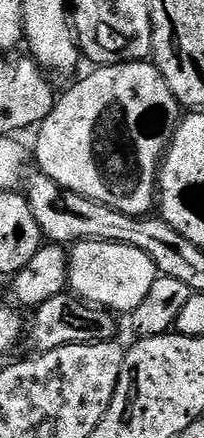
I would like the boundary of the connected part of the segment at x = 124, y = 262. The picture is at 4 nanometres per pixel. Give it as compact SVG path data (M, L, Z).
M78 241L71 246L68 272L68 284L75 296L116 315L131 315L146 299L158 276L150 255L138 251L138 247L105 241Z

